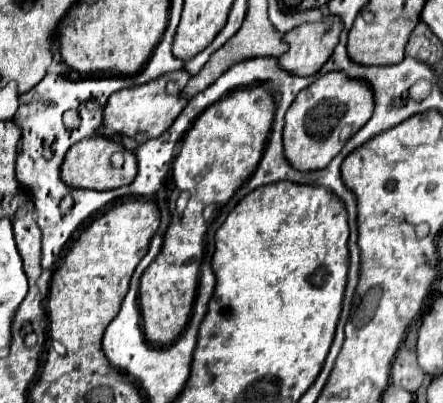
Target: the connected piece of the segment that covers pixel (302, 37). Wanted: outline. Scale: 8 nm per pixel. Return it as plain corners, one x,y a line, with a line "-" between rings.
303,23
285,33
283,41
289,49
279,59
281,69
299,77
315,75
333,55
339,39
339,29
329,27
329,23

